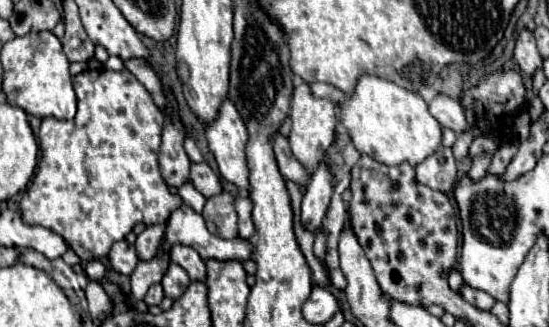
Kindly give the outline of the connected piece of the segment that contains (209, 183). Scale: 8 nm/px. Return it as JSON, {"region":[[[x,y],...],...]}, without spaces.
{"region":[[[205,162],[191,164],[191,182],[193,182],[193,186],[195,186],[205,198],[223,192],[221,178],[219,178],[219,176],[211,170],[211,166],[205,164]]]}

